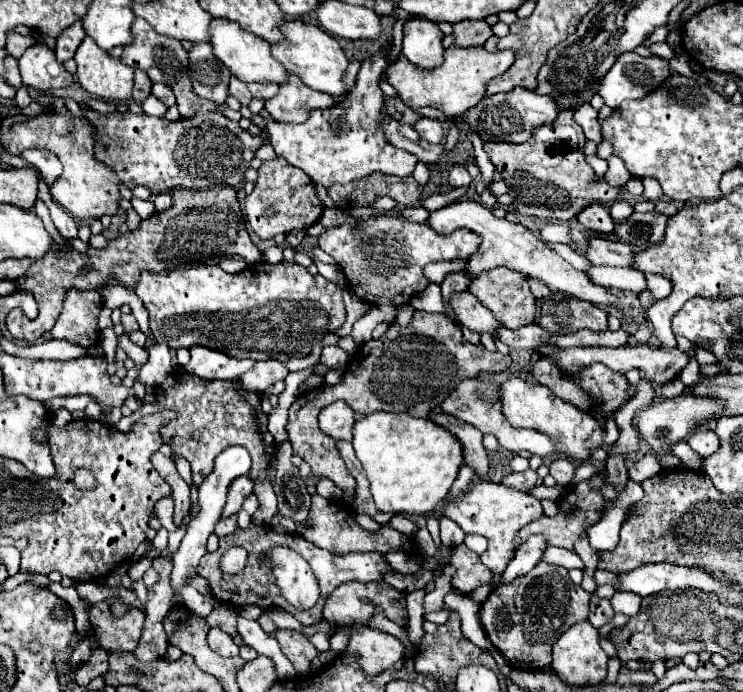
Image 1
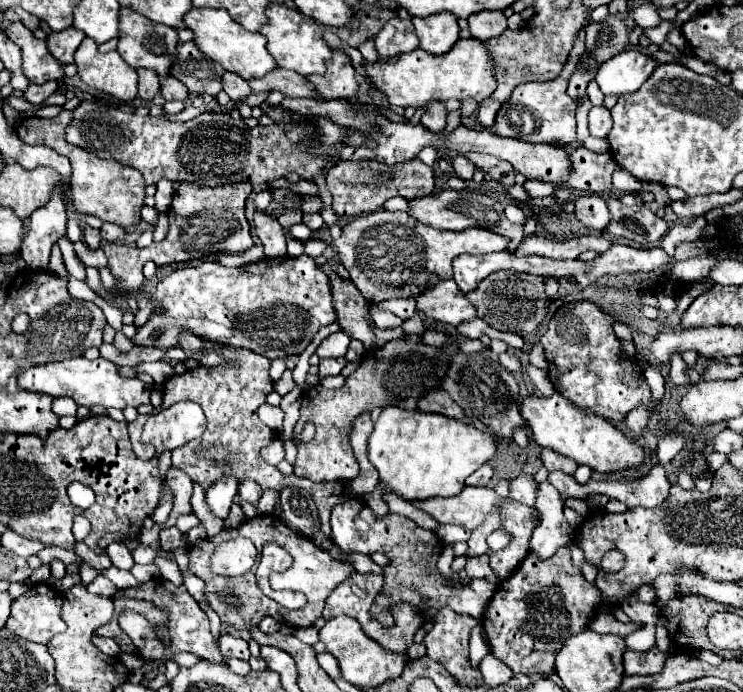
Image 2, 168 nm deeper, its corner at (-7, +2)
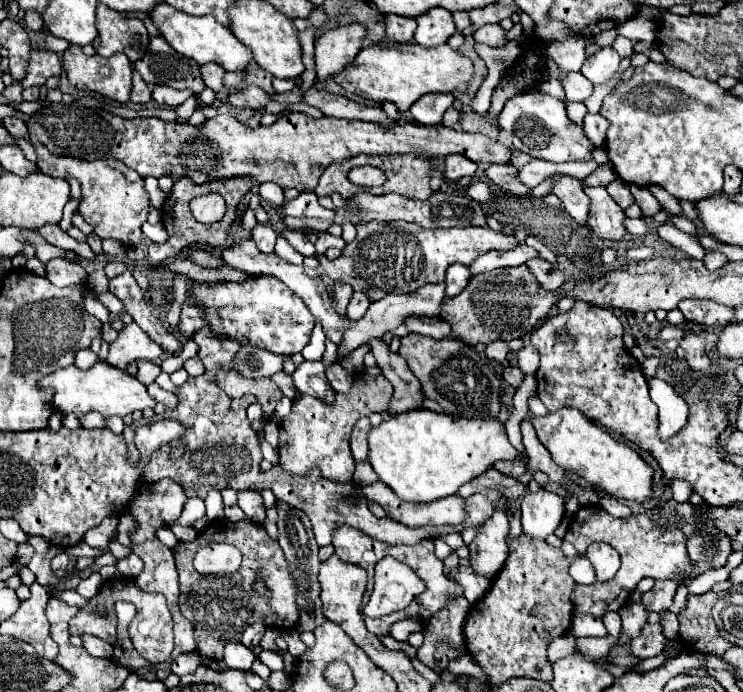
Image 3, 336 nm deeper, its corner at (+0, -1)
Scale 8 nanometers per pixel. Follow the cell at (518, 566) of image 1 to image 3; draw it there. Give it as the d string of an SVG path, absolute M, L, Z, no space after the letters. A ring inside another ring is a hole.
M545 489L537 493L527 493L521 501L523 533L529 535L533 541L545 541L549 535L555 533L565 511L563 505L565 501L559 495L549 493Z

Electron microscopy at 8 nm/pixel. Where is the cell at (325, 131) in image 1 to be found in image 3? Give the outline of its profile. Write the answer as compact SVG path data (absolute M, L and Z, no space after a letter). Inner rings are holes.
M385 15L385 37L389 41L407 43L413 39L413 33L415 33L415 19Z

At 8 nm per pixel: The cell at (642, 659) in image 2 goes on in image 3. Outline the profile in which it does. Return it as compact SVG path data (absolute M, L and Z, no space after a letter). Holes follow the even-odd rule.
M647 623L647 627L643 627L643 635L631 641L631 655L637 657L639 661L647 659L647 657L655 657L661 655L663 645L665 645L665 637L661 633L661 625L651 625Z

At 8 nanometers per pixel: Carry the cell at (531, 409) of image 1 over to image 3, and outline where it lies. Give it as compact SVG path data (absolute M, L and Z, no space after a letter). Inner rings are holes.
M563 407L559 411L547 413L545 417L531 417L531 423L537 431L539 441L547 447L559 467L575 471L579 477L613 497L635 501L649 499L653 469L639 457L633 447L613 439L601 425L581 415L577 409Z

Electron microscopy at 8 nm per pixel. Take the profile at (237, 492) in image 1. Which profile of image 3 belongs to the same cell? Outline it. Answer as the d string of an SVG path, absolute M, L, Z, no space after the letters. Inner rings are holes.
M239 491L237 493L237 505L243 509L243 513L251 521L255 521L255 523L265 521L265 505L263 505L263 499L257 491Z

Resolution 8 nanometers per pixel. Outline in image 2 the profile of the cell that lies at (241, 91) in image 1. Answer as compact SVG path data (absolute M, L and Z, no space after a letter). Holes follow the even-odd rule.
M224 72L222 76L222 90L236 102L236 100L244 100L252 90L248 86L246 80L242 80L238 74L234 72Z

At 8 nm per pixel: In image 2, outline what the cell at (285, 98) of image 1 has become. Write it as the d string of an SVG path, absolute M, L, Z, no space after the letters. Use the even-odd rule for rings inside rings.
M332 50L332 58L326 62L326 67L324 76L308 76L308 80L316 84L320 96L324 100L354 98L358 90L358 80L350 58L340 50Z

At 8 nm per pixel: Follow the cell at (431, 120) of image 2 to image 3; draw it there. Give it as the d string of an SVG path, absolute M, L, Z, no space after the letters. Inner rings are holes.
M425 95L423 99L417 99L409 111L421 125L439 125L453 99L453 95Z

